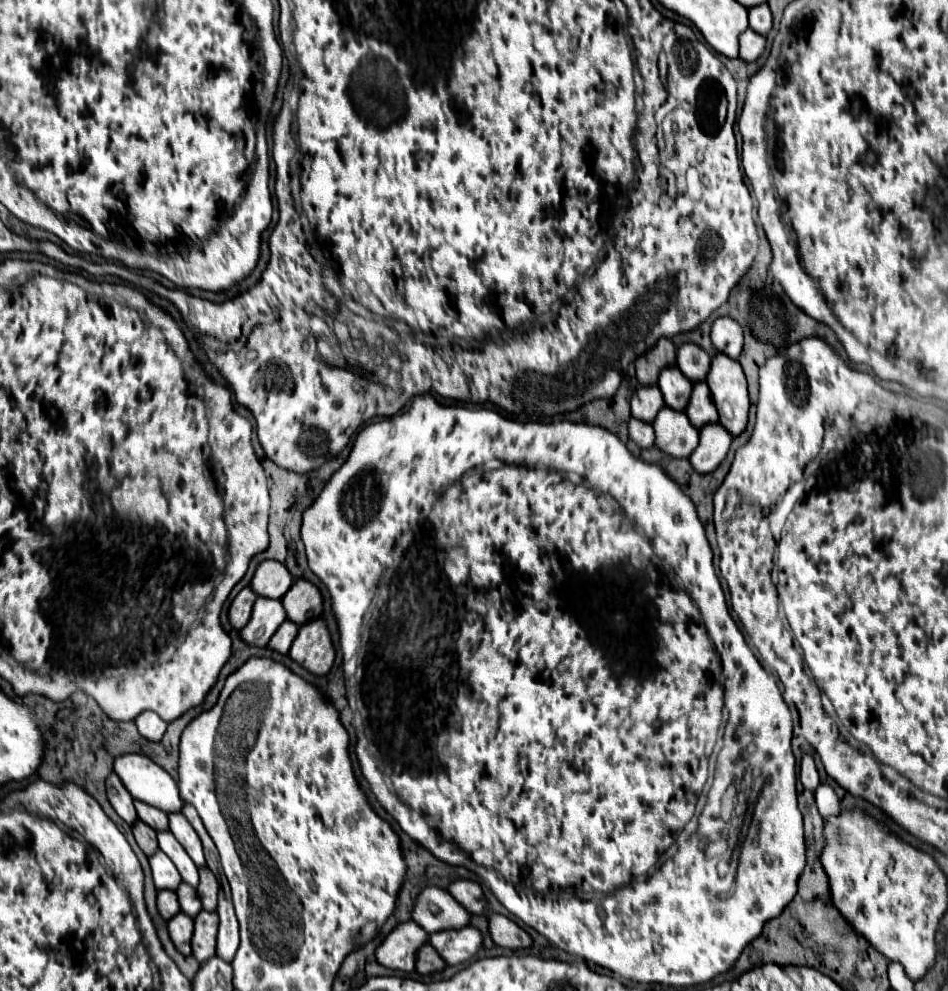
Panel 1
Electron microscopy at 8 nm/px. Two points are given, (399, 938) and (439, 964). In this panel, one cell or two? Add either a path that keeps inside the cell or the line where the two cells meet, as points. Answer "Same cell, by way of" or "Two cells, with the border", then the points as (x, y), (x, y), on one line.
Two cells, with the border (416, 972), (416, 961), (419, 950), (426, 943), (429, 942)

